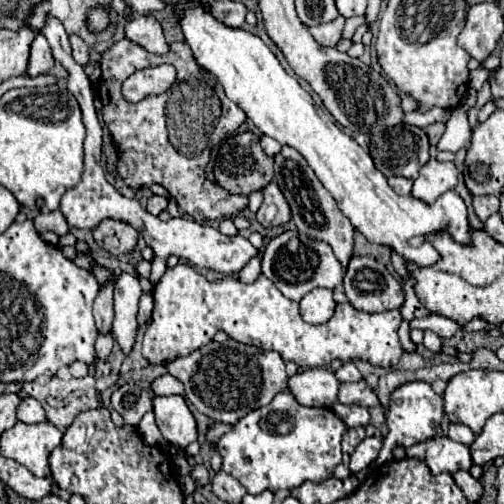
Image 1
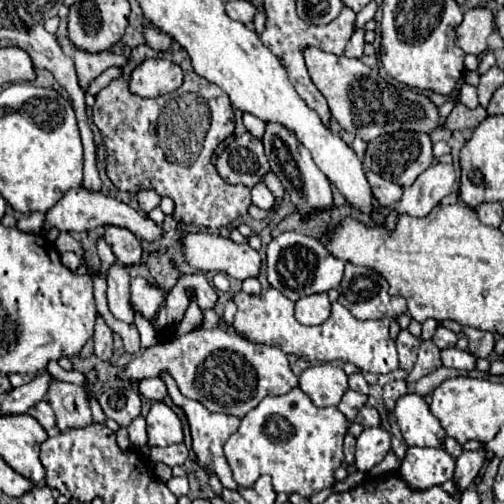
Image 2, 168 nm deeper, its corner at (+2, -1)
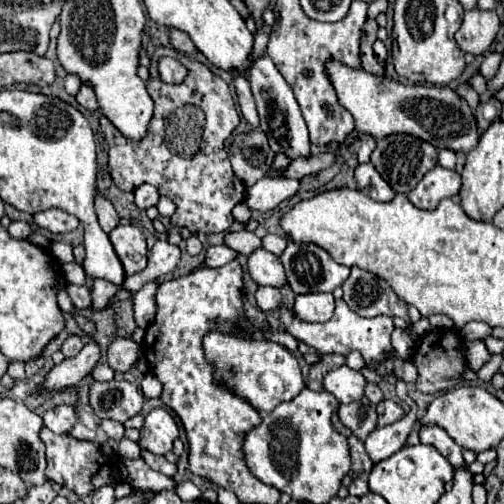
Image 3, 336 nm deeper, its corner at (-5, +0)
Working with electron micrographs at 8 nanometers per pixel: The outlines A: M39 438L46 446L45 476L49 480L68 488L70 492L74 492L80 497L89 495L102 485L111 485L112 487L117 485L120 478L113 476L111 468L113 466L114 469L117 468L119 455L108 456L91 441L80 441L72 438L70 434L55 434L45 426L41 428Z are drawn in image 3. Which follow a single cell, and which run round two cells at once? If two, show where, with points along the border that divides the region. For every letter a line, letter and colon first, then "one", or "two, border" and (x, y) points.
A: one

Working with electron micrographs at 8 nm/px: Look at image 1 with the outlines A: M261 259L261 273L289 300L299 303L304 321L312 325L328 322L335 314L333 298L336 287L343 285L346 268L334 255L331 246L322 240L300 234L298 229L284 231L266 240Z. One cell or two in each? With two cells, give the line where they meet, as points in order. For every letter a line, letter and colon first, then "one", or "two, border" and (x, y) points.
A: two, border (332, 291), (325, 287), (314, 287), (299, 302)

